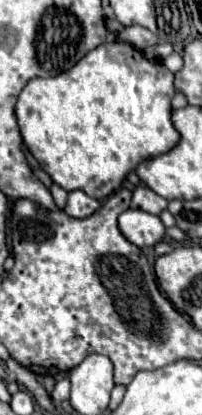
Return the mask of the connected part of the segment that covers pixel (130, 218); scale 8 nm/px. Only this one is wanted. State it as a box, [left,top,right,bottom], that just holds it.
[119,210,165,248]

